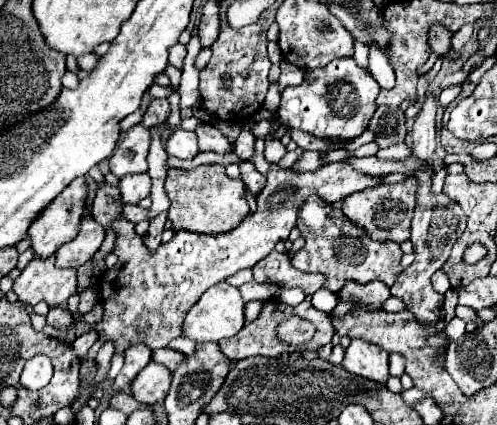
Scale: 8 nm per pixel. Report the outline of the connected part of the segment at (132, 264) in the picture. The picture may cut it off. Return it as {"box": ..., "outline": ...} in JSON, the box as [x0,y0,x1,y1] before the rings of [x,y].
{"box":[83,163,381,361],"outline":[[[327,163],[323,167],[319,167],[313,173],[303,173],[303,175],[295,175],[291,169],[281,169],[277,165],[271,165],[271,171],[267,175],[267,185],[263,189],[263,193],[257,197],[259,203],[263,203],[263,211],[255,211],[251,215],[247,215],[241,225],[225,235],[193,235],[187,231],[179,231],[175,233],[175,237],[169,243],[163,243],[155,253],[149,253],[141,241],[139,235],[135,235],[133,231],[133,223],[125,221],[123,217],[113,221],[113,229],[117,231],[117,243],[115,243],[115,255],[119,257],[119,265],[115,265],[115,269],[107,271],[101,277],[101,285],[99,285],[99,293],[101,293],[101,303],[105,307],[105,315],[103,319],[93,325],[93,329],[99,331],[99,341],[89,349],[89,353],[83,357],[85,361],[95,359],[98,354],[99,347],[113,339],[113,343],[117,343],[117,351],[125,351],[129,345],[133,343],[145,343],[151,349],[159,349],[159,347],[167,347],[167,343],[175,337],[181,337],[181,329],[183,329],[183,321],[185,315],[189,313],[189,309],[199,301],[199,297],[203,295],[203,291],[207,291],[211,285],[225,281],[227,277],[235,275],[237,271],[245,269],[245,267],[253,267],[257,261],[261,261],[269,251],[273,251],[275,243],[285,241],[291,233],[291,229],[295,229],[297,225],[297,213],[301,209],[301,205],[311,197],[317,195],[319,199],[323,199],[325,203],[335,203],[341,201],[357,191],[369,189],[369,187],[377,187],[381,183],[379,177],[371,177],[363,171],[353,169],[349,163]]]}

